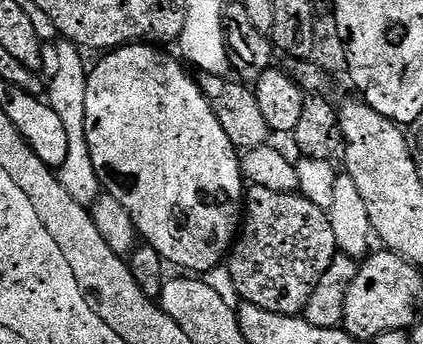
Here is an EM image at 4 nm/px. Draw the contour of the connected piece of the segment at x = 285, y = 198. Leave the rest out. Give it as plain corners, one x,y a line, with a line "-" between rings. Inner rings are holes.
250,186
244,192
244,215
240,220
240,231
228,253
228,267
232,274
232,282
236,282
236,290
239,297
245,303
254,304
260,310
268,310
272,314
284,314
285,316
297,316
305,313
308,306
308,298
312,298
312,290
316,290
316,284
324,275
324,270
332,266
334,257
339,255
336,234
332,234
332,222
328,222
328,211
325,208
316,206
316,202
308,202
308,198
298,192
277,192
268,190
264,186

